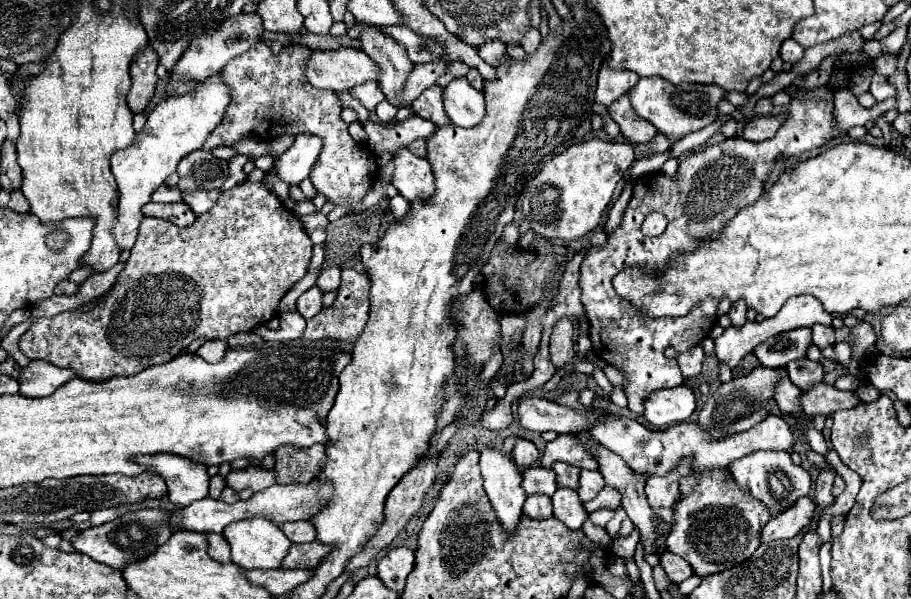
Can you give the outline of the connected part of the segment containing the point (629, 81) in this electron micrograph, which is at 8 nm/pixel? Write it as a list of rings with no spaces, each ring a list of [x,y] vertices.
[[[604,63],[604,67],[598,73],[598,89],[596,89],[596,101],[610,107],[620,95],[628,93],[628,89],[632,89],[636,85],[640,77],[636,73],[630,71],[616,71],[616,69],[608,69],[608,65]]]

